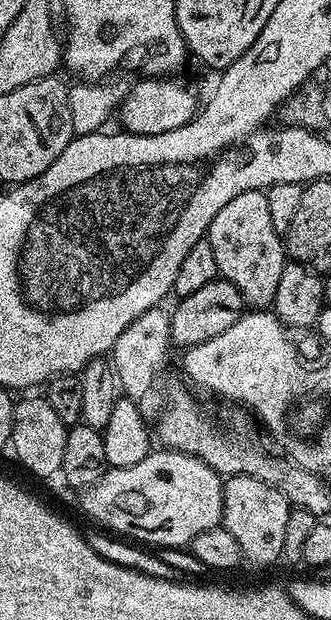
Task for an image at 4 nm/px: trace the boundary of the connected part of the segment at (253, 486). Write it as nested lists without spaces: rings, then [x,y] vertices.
[[[231,474],[225,479],[222,495],[221,525],[225,526],[232,536],[236,536],[236,544],[240,544],[242,557],[247,563],[255,562],[258,566],[270,566],[281,559],[284,548],[284,532],[287,531],[288,518],[292,502],[275,483],[265,482],[247,474]]]

